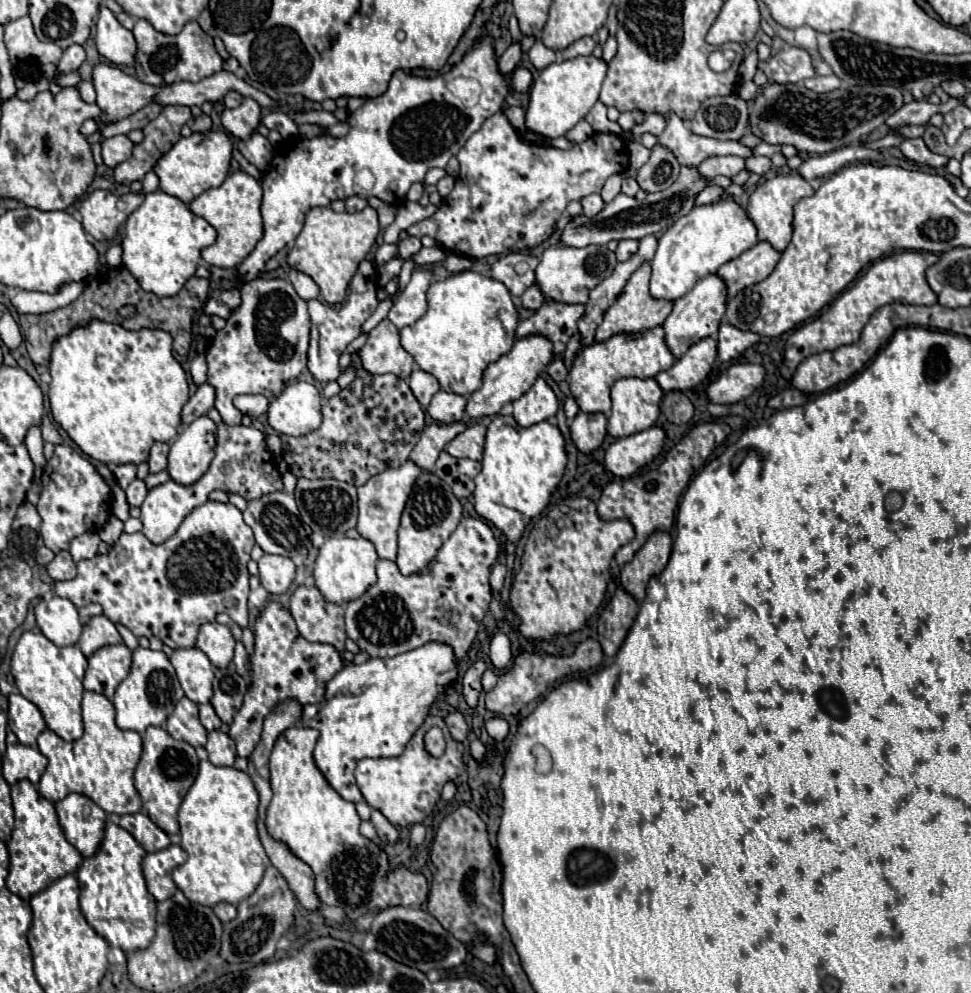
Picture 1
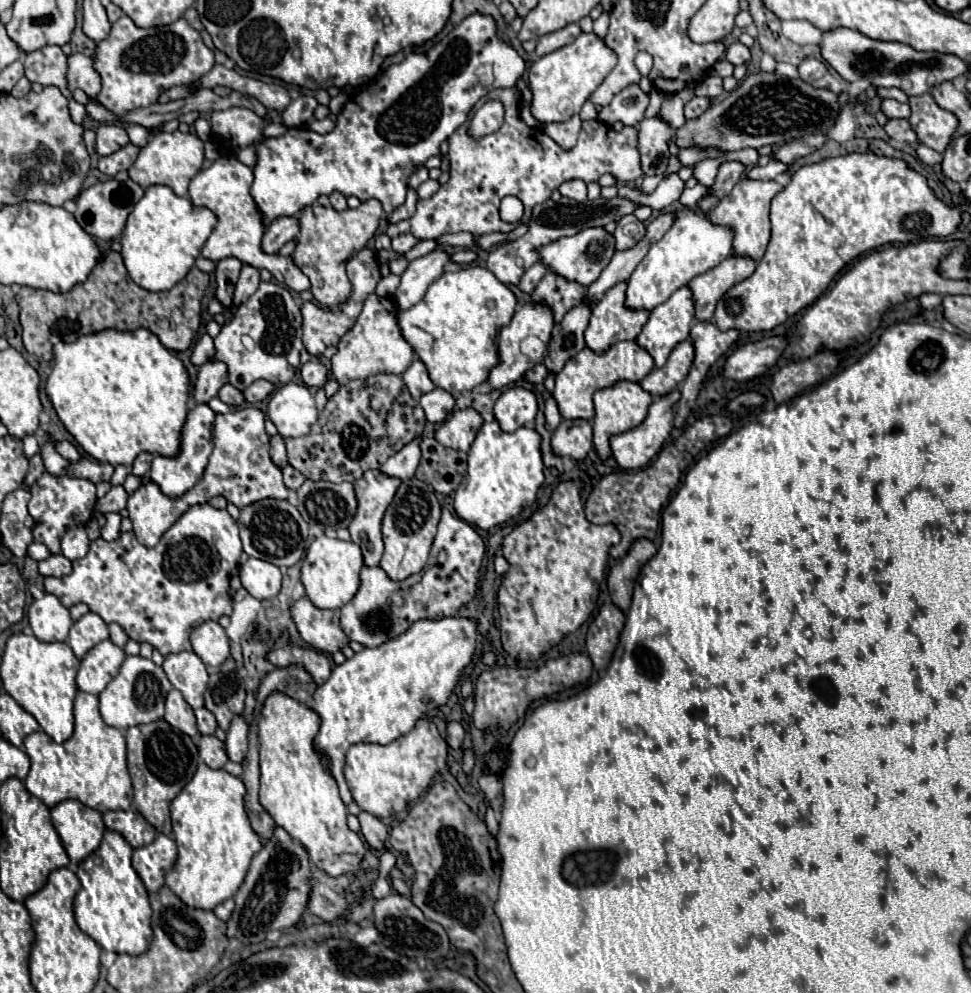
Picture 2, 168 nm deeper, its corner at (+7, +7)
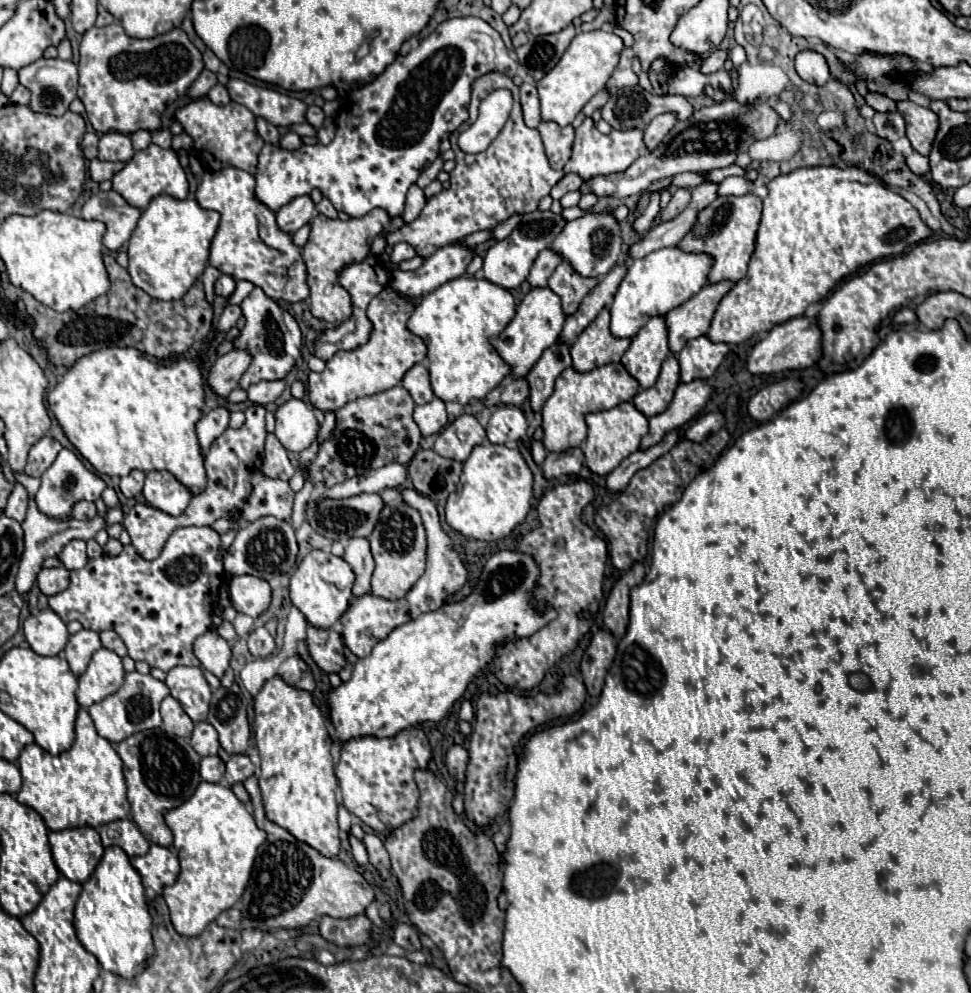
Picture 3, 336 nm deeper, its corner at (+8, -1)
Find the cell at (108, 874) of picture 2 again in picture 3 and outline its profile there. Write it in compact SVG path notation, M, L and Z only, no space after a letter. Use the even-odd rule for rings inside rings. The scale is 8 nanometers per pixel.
M108 847L88 881L82 883L82 893L74 911L74 927L80 943L98 963L120 977L142 973L146 961L154 953L152 919L146 907L146 895L138 871L130 865L128 855L120 847Z

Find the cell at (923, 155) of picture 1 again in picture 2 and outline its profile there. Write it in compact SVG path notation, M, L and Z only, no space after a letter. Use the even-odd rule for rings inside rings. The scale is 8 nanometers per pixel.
M889 119L883 129L885 129L885 133L887 133L891 139L917 143L917 135L913 133L913 129L911 129L911 125L909 125L907 119Z

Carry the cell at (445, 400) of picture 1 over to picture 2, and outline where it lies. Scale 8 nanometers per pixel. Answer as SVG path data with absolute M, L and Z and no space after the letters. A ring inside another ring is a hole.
M437 387L431 393L425 393L419 403L421 403L421 407L423 407L425 415L427 415L427 421L443 423L451 415L455 399L451 397L451 393Z

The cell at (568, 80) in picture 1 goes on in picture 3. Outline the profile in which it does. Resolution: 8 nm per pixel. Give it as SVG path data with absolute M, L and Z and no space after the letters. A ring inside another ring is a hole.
M590 31L578 33L562 59L552 67L540 81L536 81L536 89L542 105L542 121L554 121L560 127L570 125L580 109L600 91L604 89L610 73L616 69L624 43L618 35L610 31Z

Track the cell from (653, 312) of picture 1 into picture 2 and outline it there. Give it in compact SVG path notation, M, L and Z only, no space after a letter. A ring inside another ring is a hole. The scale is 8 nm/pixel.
M617 283L593 305L585 331L585 345L591 351L603 353L619 341L633 341L647 323L649 311L631 311L625 307L625 289L627 283Z

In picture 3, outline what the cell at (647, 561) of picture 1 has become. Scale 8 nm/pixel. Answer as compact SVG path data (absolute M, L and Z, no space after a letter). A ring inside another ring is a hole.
M634 563L612 587L606 607L604 607L604 623L606 627L620 639L626 633L628 625L628 605L630 605L630 589L644 581L644 565Z

